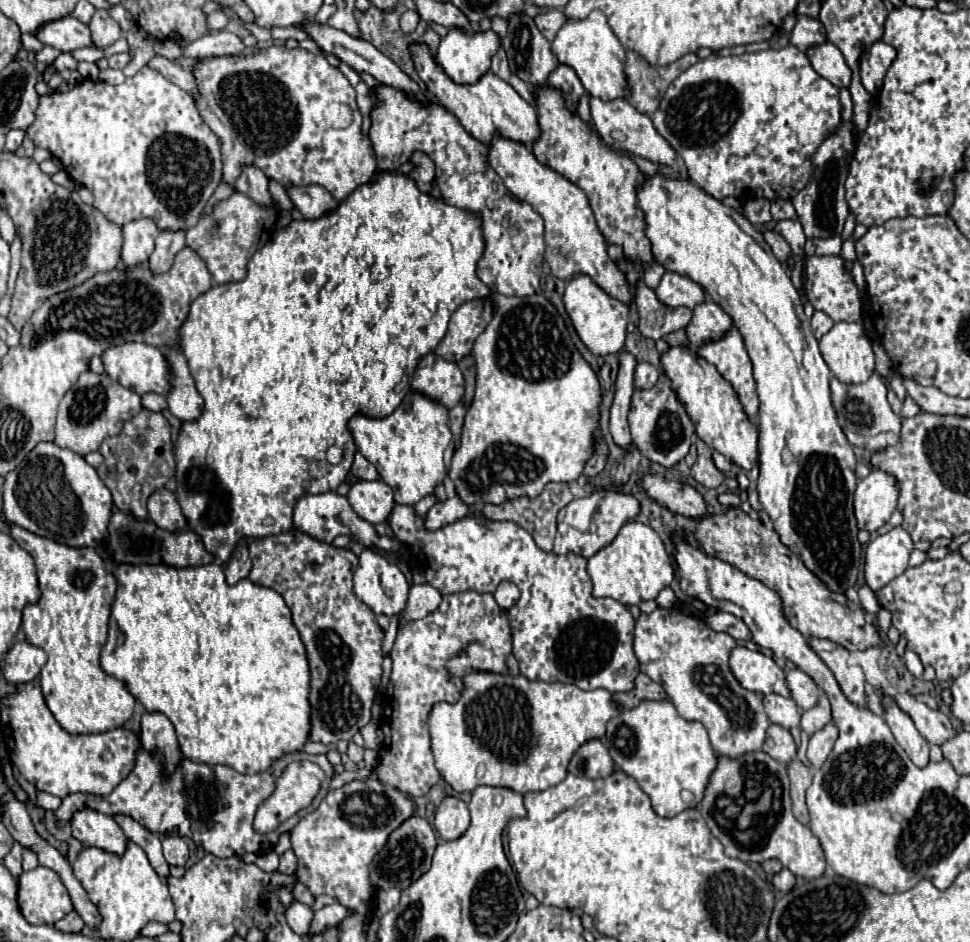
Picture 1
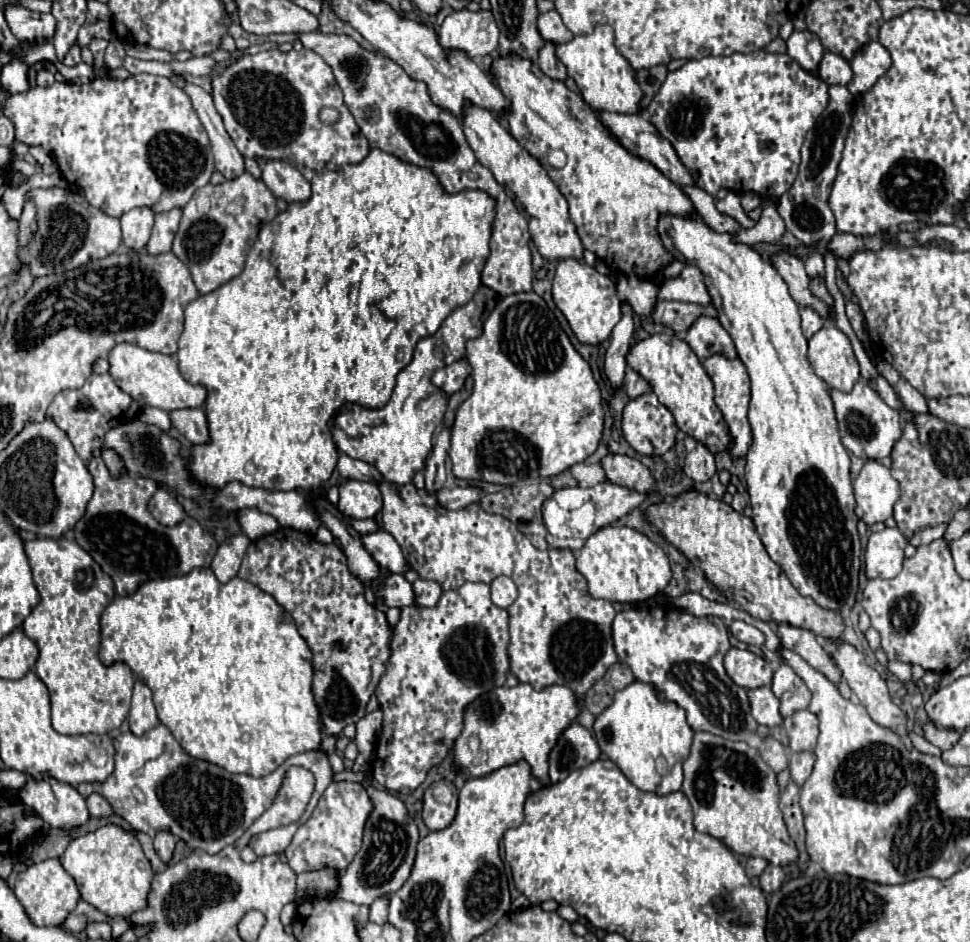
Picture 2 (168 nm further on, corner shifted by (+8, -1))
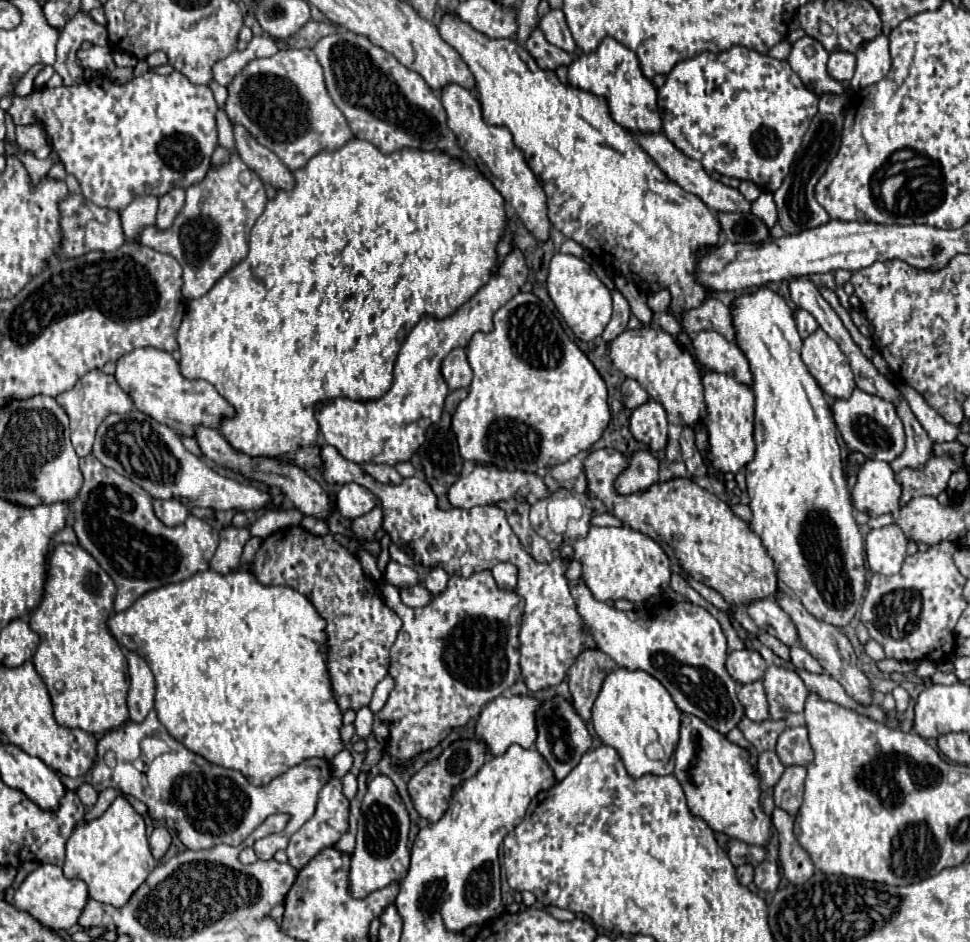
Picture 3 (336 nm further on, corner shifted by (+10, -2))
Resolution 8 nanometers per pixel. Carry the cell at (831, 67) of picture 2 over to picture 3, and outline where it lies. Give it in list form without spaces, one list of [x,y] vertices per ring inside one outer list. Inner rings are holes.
[[[834,51],[834,53],[830,53],[830,59],[828,59],[828,73],[832,79],[844,83],[844,81],[852,79],[854,65],[856,65],[856,57],[852,53]]]

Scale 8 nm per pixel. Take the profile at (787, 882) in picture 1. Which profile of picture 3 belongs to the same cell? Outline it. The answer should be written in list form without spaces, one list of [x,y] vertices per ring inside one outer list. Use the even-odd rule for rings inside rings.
[[[762,861],[762,863],[756,867],[754,883],[756,883],[756,887],[758,887],[760,891],[776,891],[776,889],[778,889],[778,883],[780,883],[778,865],[772,863],[772,861]]]

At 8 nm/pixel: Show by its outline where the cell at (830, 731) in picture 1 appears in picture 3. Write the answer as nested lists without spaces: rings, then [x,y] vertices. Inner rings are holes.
[[[790,765],[782,773],[780,781],[774,787],[774,801],[784,811],[792,811],[792,815],[798,813],[802,803],[802,789],[806,779],[806,767],[802,765]],[[786,795],[786,797],[784,797]]]

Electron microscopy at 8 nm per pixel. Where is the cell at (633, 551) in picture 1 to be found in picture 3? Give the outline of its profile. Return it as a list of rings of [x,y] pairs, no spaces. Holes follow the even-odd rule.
[[[590,527],[588,537],[574,541],[572,549],[582,565],[582,581],[598,601],[644,601],[664,593],[670,585],[668,555],[648,535],[628,527]]]

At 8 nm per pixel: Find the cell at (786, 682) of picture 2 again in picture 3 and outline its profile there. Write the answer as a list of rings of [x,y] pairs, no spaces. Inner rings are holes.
[[[770,665],[762,683],[768,695],[768,703],[770,703],[770,717],[774,721],[786,719],[786,715],[790,713],[804,711],[808,689],[794,671]]]

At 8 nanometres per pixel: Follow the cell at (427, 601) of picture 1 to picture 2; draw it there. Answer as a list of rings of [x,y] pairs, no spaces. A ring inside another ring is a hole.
[[[418,578],[412,586],[416,592],[416,606],[436,606],[436,602],[442,596],[442,586],[438,586],[438,582],[434,582],[434,580]]]

